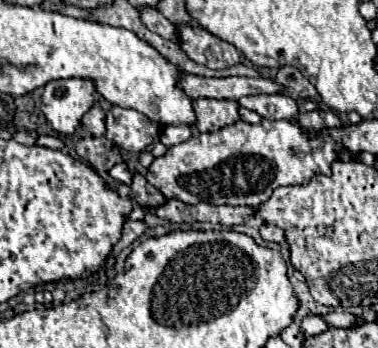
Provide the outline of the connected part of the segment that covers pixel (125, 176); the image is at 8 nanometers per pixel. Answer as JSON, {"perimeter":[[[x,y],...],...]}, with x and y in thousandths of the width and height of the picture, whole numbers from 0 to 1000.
{"perimeter":[[[331,466],[299,477],[299,483],[288,489],[288,500],[294,500],[294,511],[299,511],[304,523],[325,523],[325,529],[336,529],[336,534],[347,529],[347,494],[341,494],[341,483],[336,483]]]}

